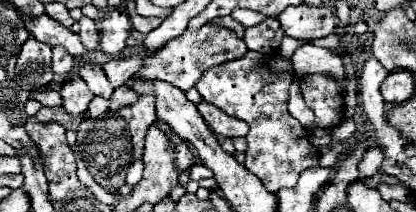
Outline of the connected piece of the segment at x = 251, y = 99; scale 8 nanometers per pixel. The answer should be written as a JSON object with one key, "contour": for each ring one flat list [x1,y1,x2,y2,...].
{"contour":[[247,51,243,59,233,59,231,63,221,63,207,69,195,85,203,101,249,123,251,129,247,135,245,167,257,175,271,193,277,193,283,187,295,187,303,169,319,167,319,155,309,141,307,129,287,111,289,85,293,77,295,71,291,59,269,55,253,65,253,51]]}

